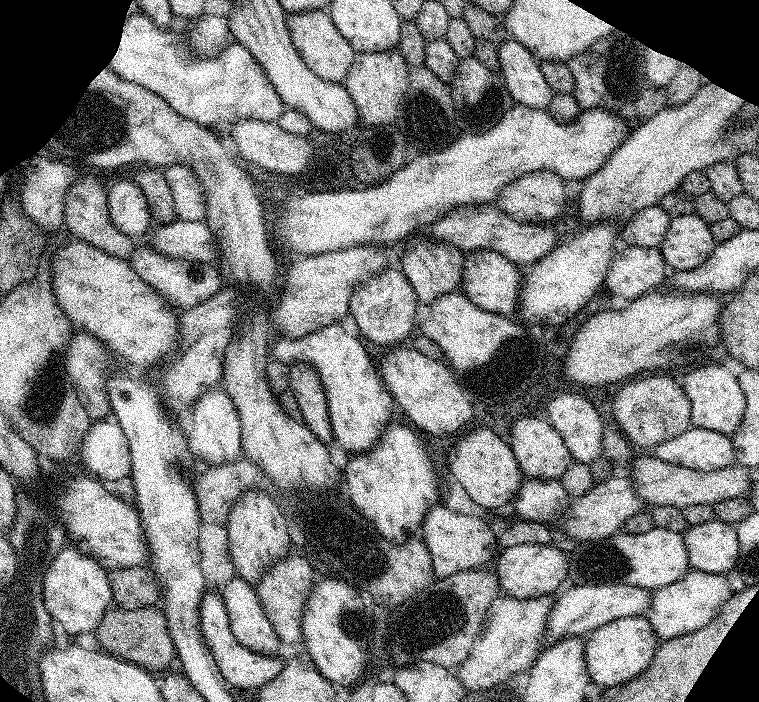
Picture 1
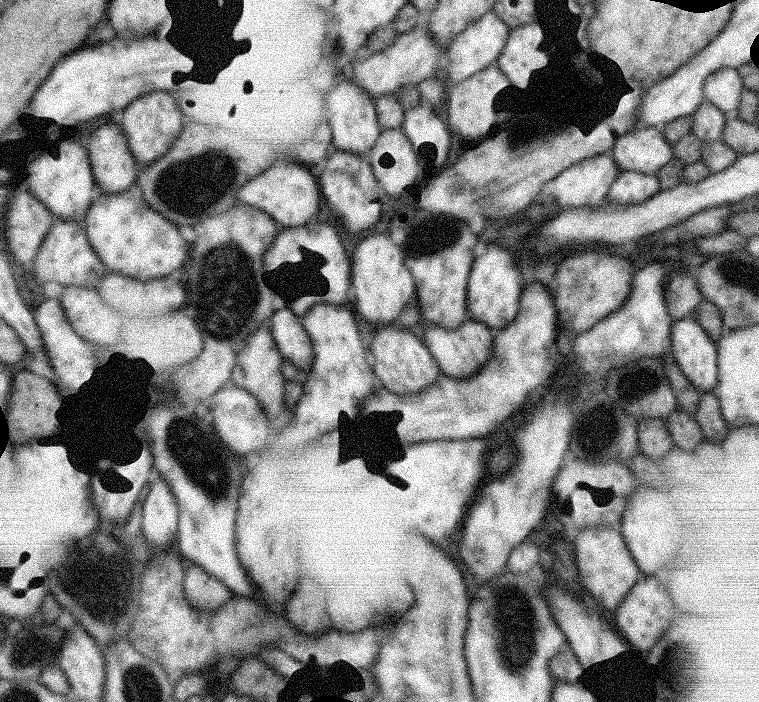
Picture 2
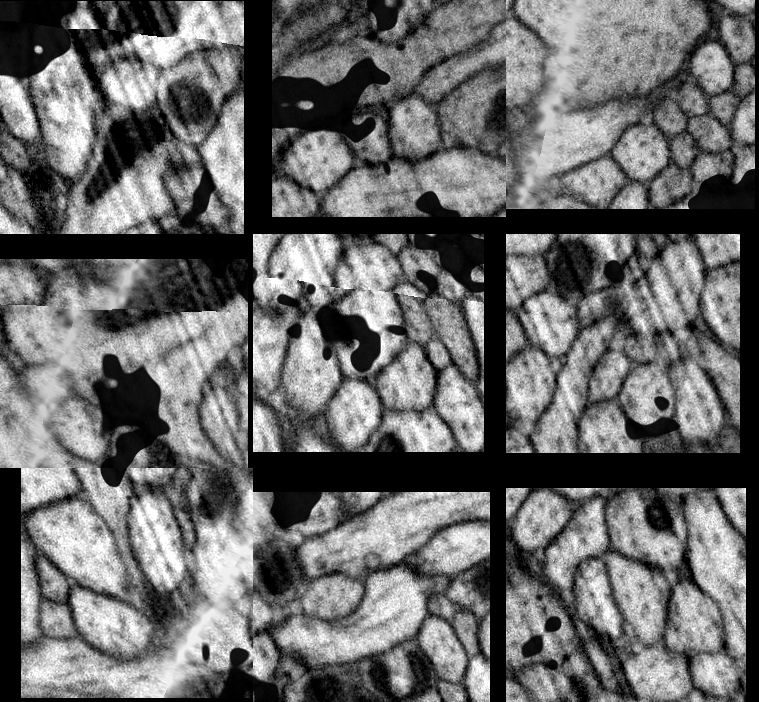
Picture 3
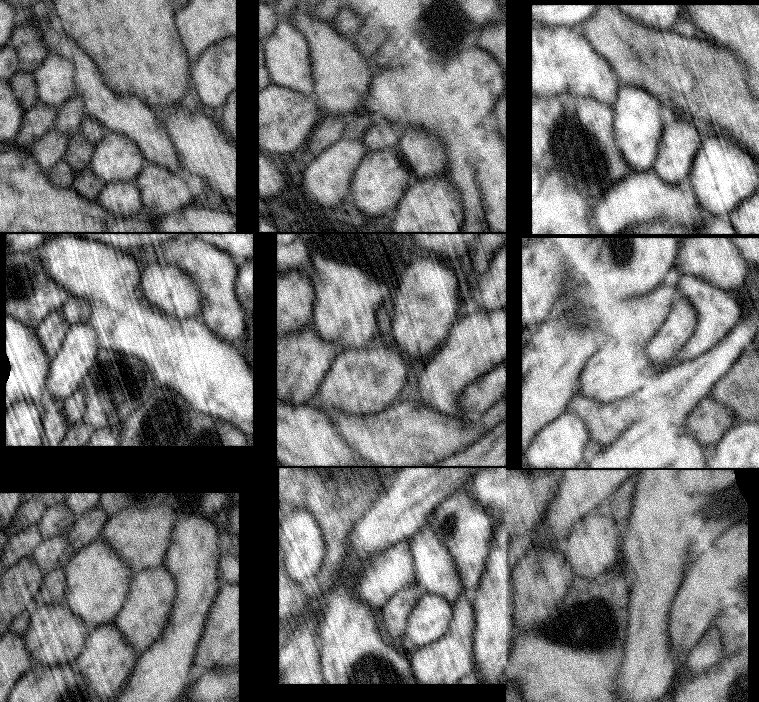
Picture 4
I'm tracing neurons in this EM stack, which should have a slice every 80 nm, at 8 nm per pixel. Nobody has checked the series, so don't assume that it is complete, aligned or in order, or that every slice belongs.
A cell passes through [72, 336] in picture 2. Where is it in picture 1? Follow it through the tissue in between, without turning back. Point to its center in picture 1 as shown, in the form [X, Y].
[242, 668]

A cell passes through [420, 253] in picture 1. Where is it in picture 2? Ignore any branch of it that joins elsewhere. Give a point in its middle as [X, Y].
[455, 353]

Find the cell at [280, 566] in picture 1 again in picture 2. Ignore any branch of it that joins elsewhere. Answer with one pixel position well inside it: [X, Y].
[147, 300]

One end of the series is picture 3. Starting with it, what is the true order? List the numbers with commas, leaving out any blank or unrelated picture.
3, 4, 1, 2

